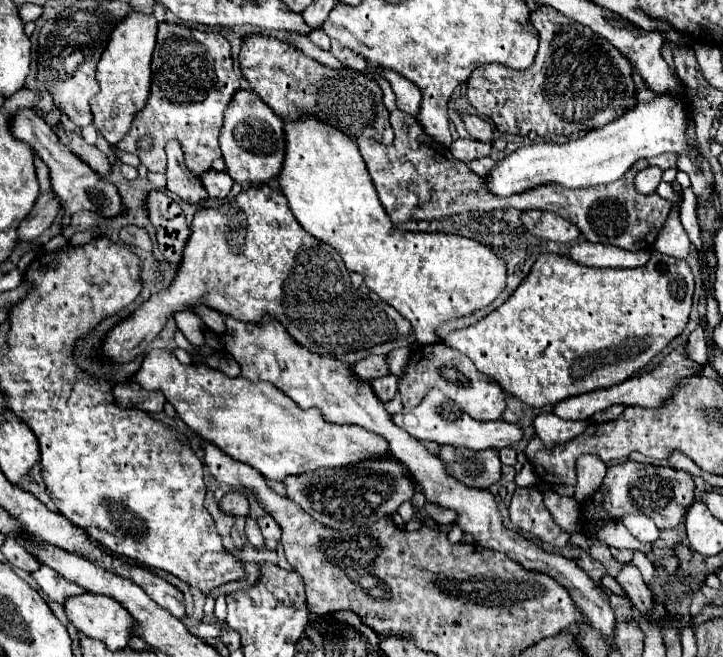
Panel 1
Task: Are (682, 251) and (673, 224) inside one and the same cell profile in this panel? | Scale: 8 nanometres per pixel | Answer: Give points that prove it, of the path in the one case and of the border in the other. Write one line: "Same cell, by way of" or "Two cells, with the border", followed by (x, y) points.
Same cell, by way of (671, 238)

